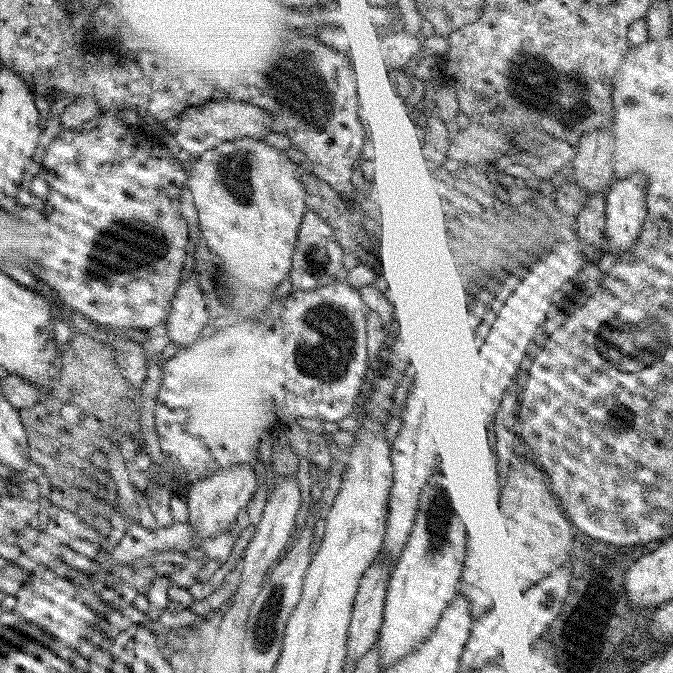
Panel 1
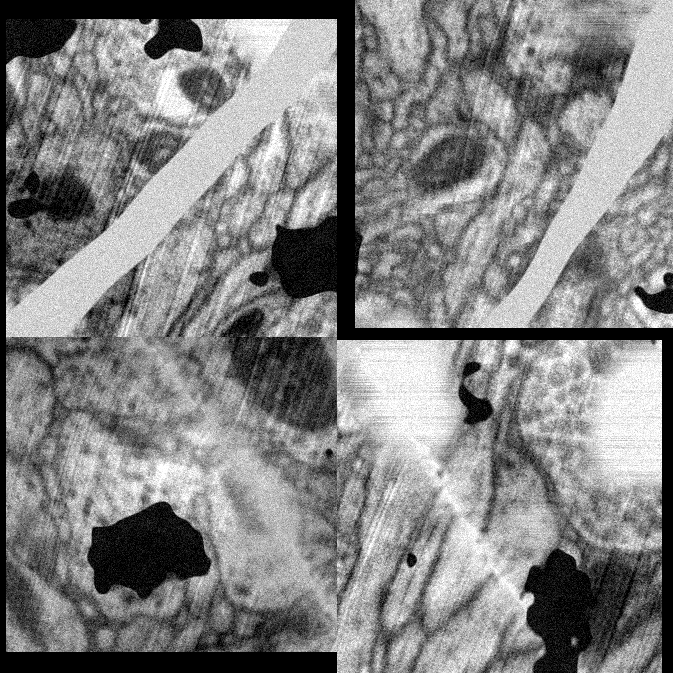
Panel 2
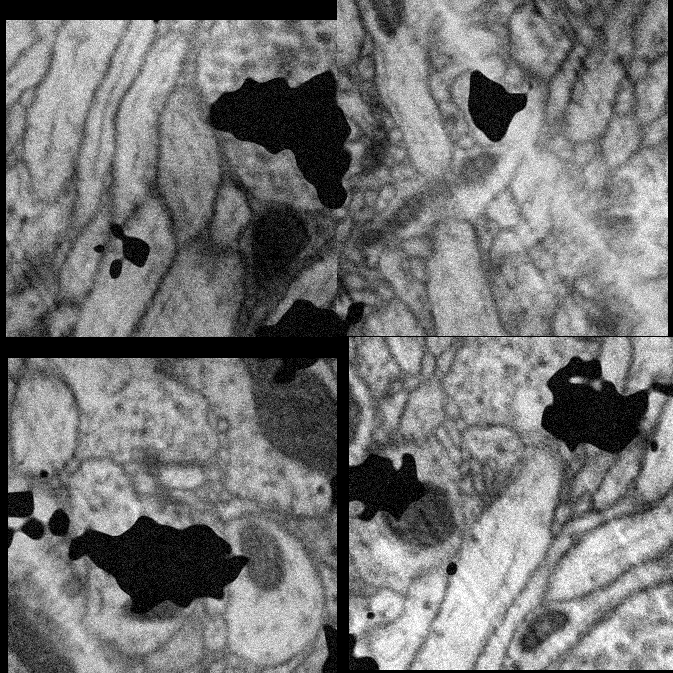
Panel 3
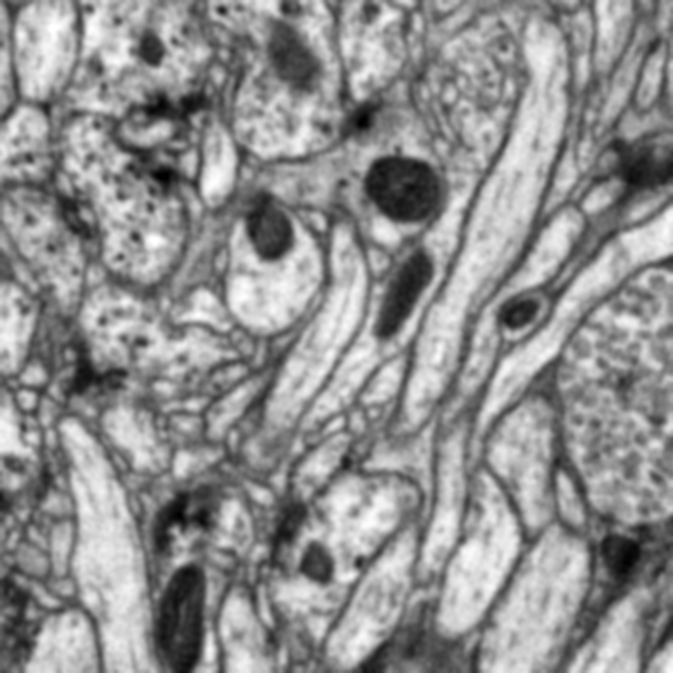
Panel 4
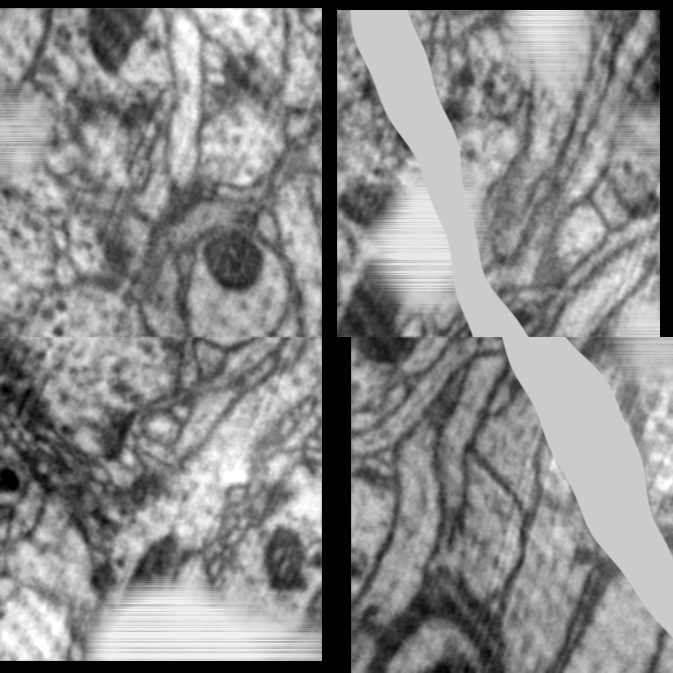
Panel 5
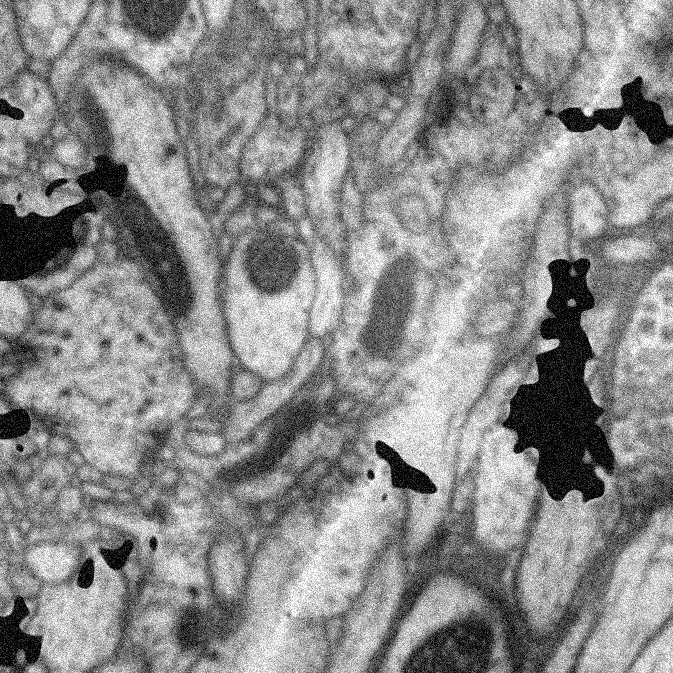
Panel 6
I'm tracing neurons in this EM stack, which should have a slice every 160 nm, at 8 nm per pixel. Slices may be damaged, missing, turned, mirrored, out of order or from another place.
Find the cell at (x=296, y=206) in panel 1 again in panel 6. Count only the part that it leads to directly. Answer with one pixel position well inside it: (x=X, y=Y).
(x=269, y=278)

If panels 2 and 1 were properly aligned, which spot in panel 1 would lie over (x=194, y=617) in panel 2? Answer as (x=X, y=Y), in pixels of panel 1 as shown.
(x=186, y=310)

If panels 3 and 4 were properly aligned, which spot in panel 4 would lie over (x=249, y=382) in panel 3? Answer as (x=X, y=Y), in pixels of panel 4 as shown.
(x=247, y=32)

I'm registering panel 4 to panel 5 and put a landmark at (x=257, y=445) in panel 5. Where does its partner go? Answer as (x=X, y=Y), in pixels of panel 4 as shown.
(x=293, y=448)

